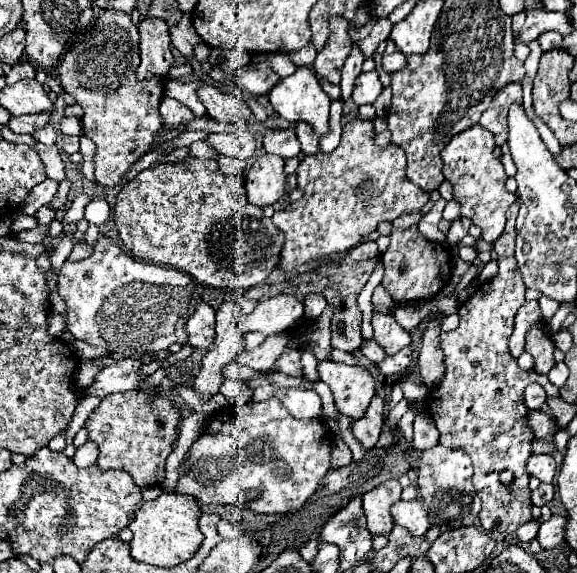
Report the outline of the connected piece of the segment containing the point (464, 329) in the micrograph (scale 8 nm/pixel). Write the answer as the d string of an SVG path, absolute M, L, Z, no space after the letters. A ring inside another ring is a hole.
M516 201L516 203L508 209L506 229L504 229L504 233L494 241L494 251L498 253L498 275L496 275L492 281L488 281L486 285L480 285L480 287L478 287L478 293L474 293L466 303L460 305L460 309L458 309L458 315L460 315L460 325L458 325L458 329L448 331L448 333L444 333L444 331L440 333L440 349L444 351L446 371L444 371L444 377L442 377L440 385L438 385L438 387L432 387L430 393L428 393L428 397L426 397L426 409L428 409L428 413L432 415L438 431L440 431L440 445L444 445L444 447L462 447L462 449L468 451L468 455L472 457L472 463L474 463L472 483L474 483L474 487L476 487L476 493L478 493L480 499L482 499L482 511L480 511L480 515L478 515L482 527L484 527L486 531L500 531L500 533L514 533L520 525L532 521L532 513L530 513L532 501L530 501L530 489L528 489L528 479L530 479L530 475L528 475L528 471L526 471L526 461L528 461L530 455L532 455L534 435L532 435L532 429L530 429L530 425L528 425L528 409L526 409L526 403L524 403L524 389L526 389L532 381L542 383L542 387L544 387L546 391L548 391L548 387L550 387L548 379L536 379L536 373L534 373L534 371L524 371L524 369L520 369L520 367L518 367L518 361L510 355L510 349L508 349L508 337L510 337L512 331L514 331L514 315L516 315L516 311L520 309L520 305L524 303L524 291L526 291L526 285L524 285L524 281L522 281L522 275L520 275L518 265L516 265L516 259L514 259L514 221L516 221L516 215L518 215L518 207L520 207L520 203ZM504 469L508 469L508 471L514 473L514 481L512 481L510 485L502 485L500 479L498 479L498 473L504 471Z

